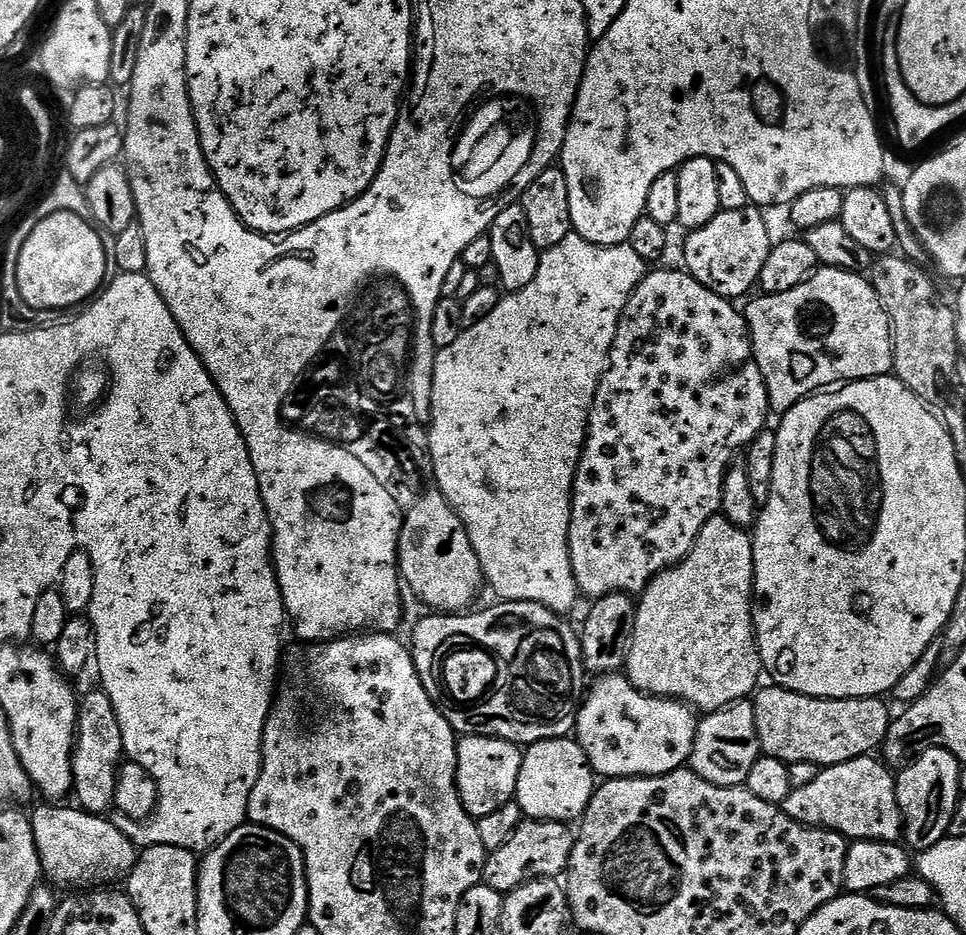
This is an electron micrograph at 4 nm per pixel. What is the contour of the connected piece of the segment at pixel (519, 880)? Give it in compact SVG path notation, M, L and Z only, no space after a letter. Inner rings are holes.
M525 819L506 838L506 842L498 846L498 850L487 853L483 883L489 884L495 892L507 894L527 880L537 880L543 876L559 877L567 869L572 853L574 832L570 829L568 824L560 824L556 820Z

